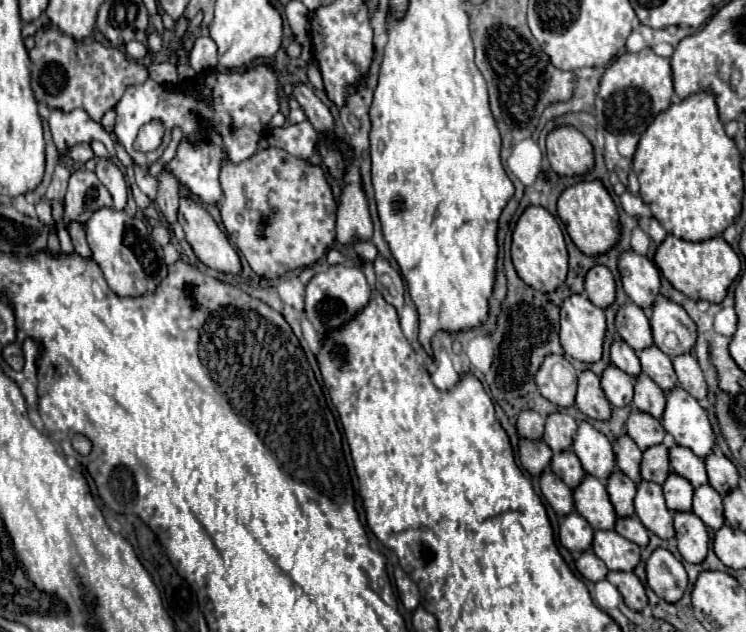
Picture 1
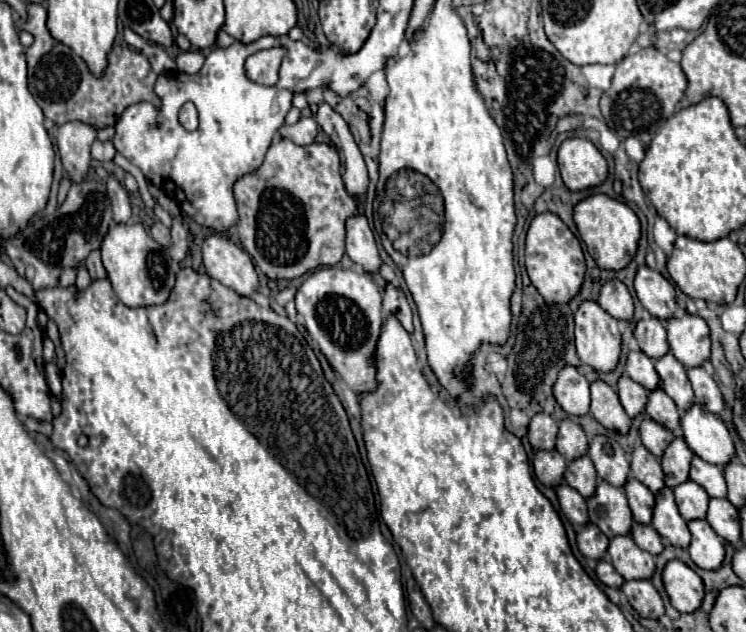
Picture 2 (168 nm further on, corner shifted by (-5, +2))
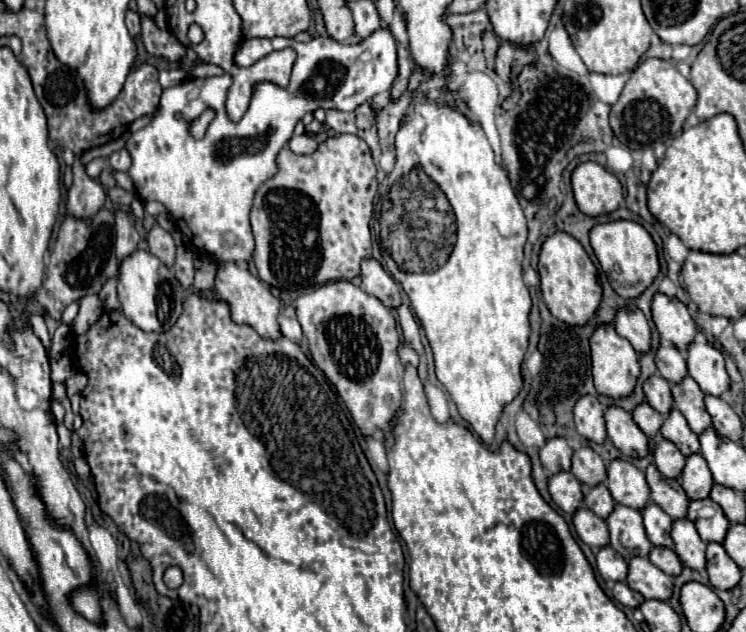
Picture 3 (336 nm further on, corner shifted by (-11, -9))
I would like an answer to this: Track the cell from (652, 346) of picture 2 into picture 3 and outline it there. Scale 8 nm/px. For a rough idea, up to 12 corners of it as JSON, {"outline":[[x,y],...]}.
{"outline":[[661,346],[655,362],[671,384],[687,376],[687,360],[675,346]]}

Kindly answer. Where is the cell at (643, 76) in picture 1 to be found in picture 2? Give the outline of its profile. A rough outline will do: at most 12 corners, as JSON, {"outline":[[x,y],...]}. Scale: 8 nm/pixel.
{"outline":[[702,26],[678,27],[670,49],[617,63],[601,97],[621,137],[653,135],[687,87],[683,49]]}

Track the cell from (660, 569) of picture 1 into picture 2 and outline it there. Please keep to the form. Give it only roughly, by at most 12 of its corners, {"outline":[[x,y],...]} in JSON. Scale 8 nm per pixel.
{"outline":[[671,559],[663,585],[671,605],[693,613],[703,581],[683,561]]}

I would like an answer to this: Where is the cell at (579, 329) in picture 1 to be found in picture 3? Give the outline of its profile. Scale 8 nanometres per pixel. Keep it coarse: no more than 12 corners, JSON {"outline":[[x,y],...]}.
{"outline":[[615,332],[591,336],[593,380],[615,400],[633,394],[639,356]]}

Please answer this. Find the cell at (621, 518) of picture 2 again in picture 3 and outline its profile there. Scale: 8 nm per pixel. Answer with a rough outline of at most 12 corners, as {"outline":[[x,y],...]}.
{"outline":[[617,504],[607,518],[611,548],[625,560],[653,544],[639,510]]}

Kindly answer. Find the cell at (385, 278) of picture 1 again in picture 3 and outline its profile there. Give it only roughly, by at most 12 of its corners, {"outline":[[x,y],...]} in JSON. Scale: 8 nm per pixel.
{"outline":[[401,344],[399,358],[401,366],[407,364],[419,366],[417,352],[407,344]]}

